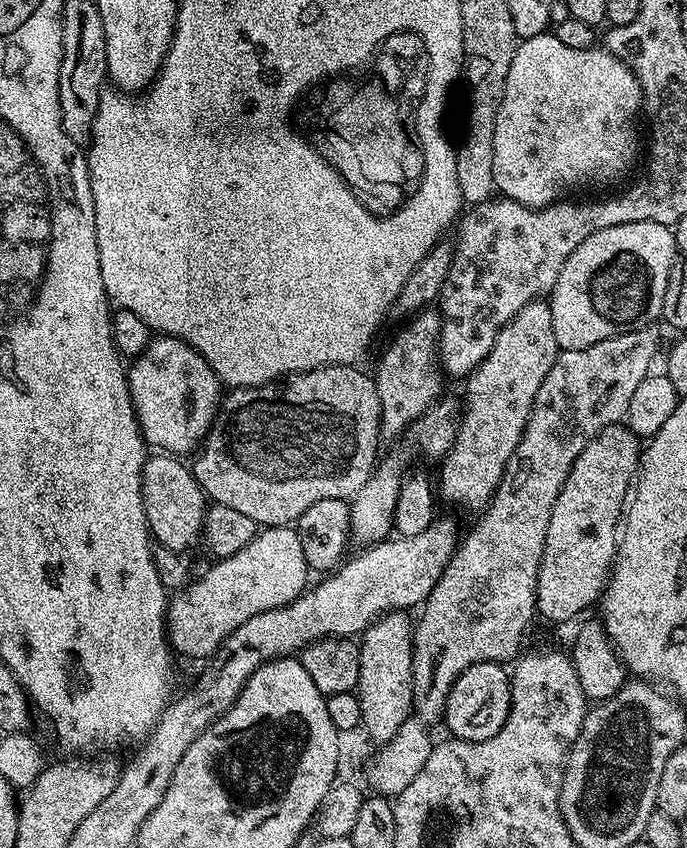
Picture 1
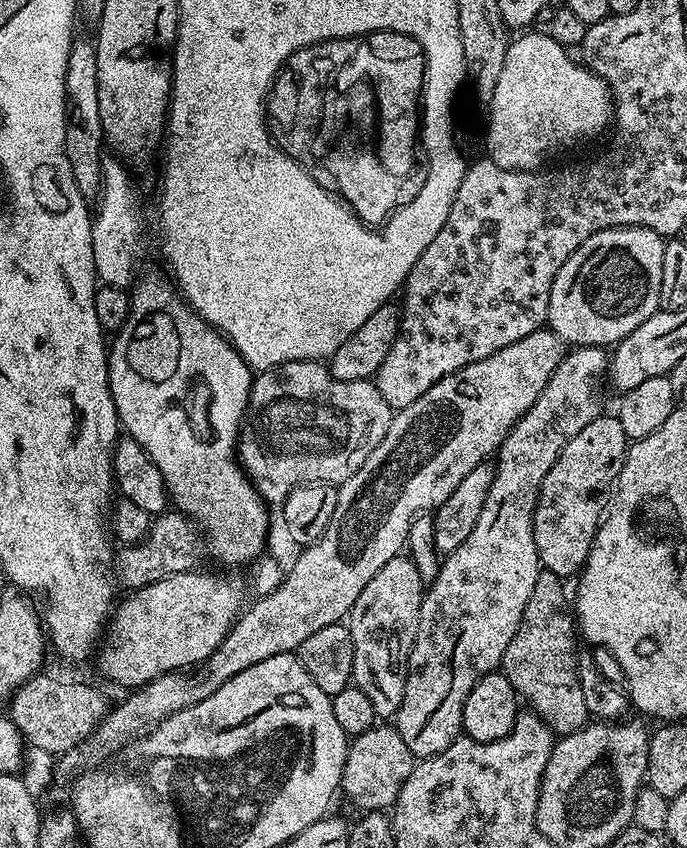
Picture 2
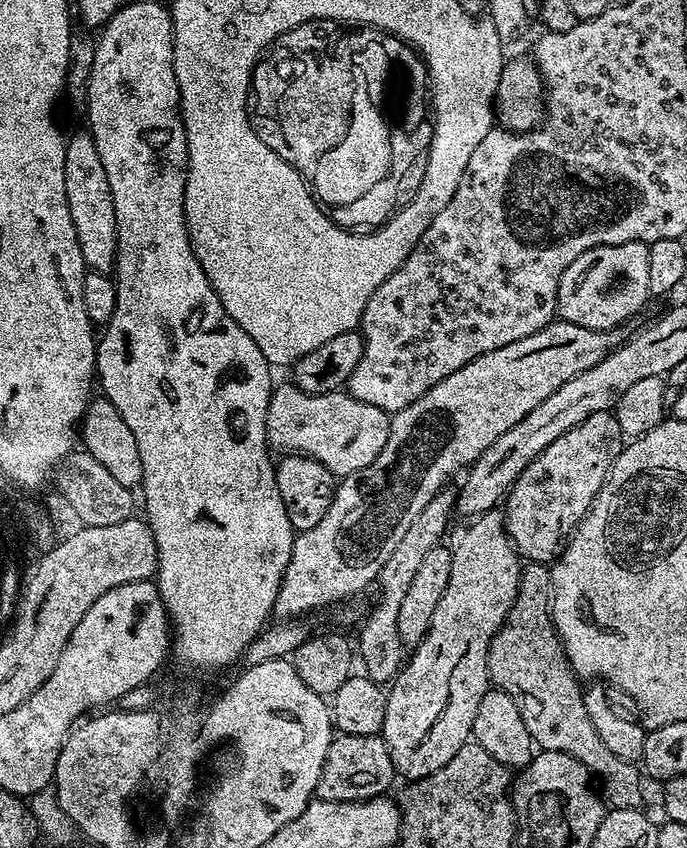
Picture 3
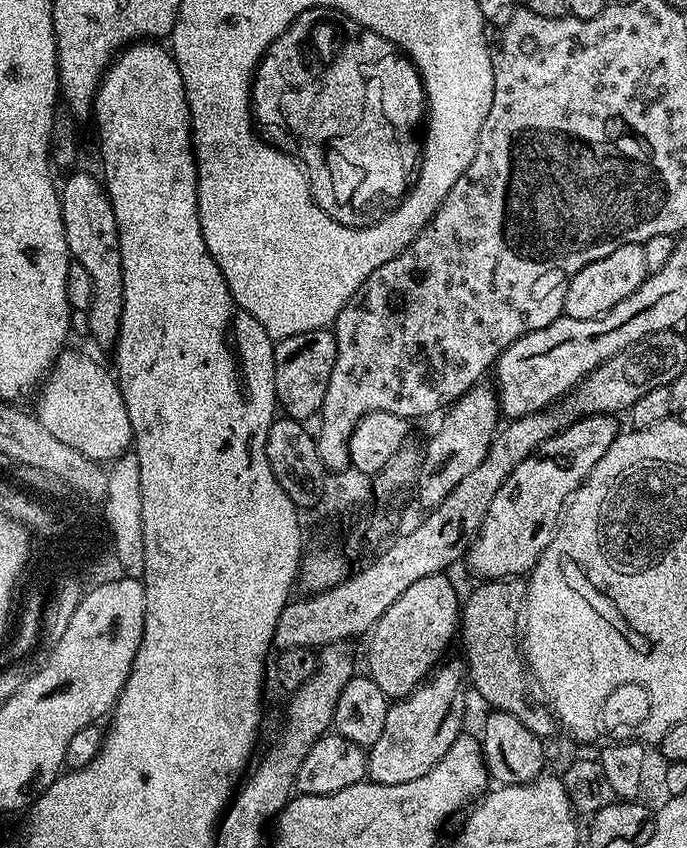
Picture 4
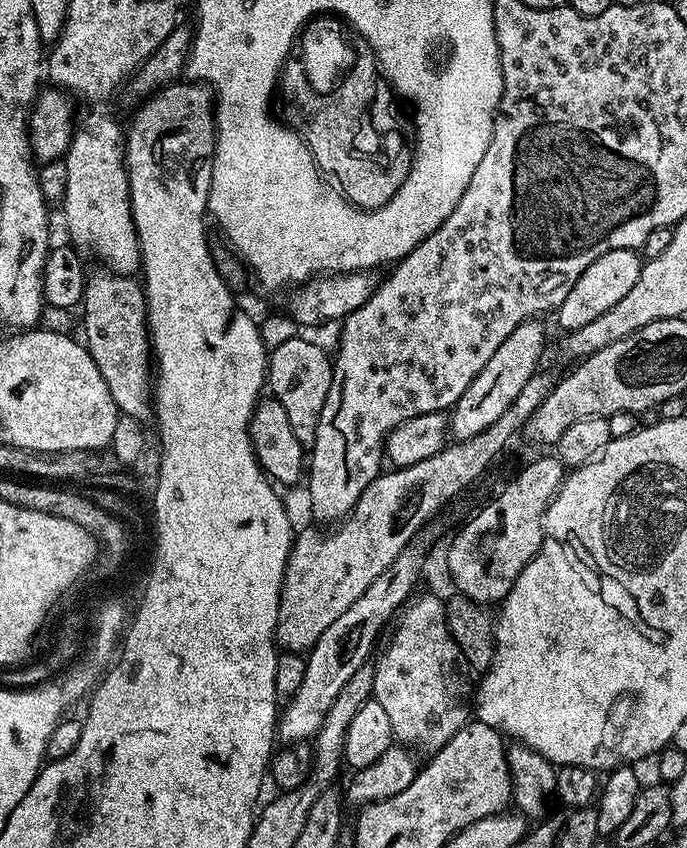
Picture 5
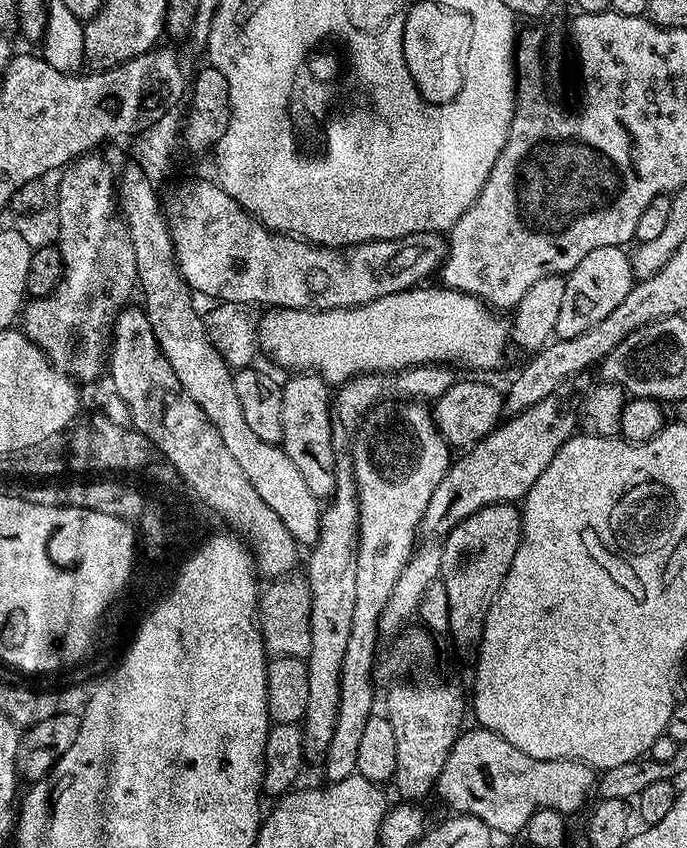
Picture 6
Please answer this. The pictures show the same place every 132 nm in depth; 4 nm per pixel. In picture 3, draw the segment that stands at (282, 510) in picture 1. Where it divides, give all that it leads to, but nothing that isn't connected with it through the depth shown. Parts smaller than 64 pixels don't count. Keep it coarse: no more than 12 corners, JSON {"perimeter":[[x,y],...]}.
{"perimeter":[[272,389],[269,445],[343,478],[386,446],[389,413],[347,391]]}

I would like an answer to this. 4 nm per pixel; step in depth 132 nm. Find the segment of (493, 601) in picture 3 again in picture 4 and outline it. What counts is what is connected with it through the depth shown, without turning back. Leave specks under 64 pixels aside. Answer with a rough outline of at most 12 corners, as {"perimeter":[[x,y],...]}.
{"perimeter":[[466,668],[389,707],[367,779],[422,778],[462,735]]}

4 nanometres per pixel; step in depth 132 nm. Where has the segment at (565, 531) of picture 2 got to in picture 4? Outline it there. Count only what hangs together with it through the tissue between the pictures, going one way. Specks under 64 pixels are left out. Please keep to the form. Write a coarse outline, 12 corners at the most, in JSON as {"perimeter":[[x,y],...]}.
{"perimeter":[[586,415],[502,483],[467,547],[476,578],[531,573],[621,431]]}

